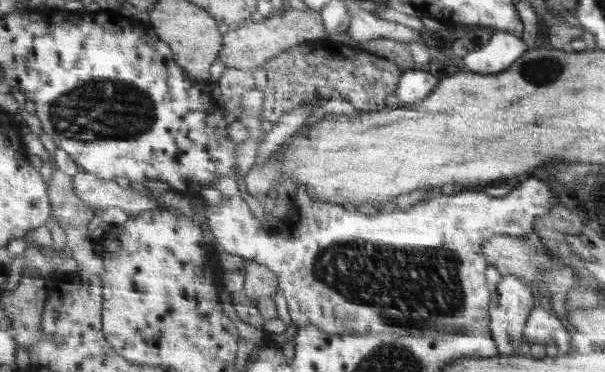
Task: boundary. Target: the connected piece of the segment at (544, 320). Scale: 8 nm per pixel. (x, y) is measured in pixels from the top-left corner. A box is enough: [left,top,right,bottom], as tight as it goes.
[525,307,577,355]

